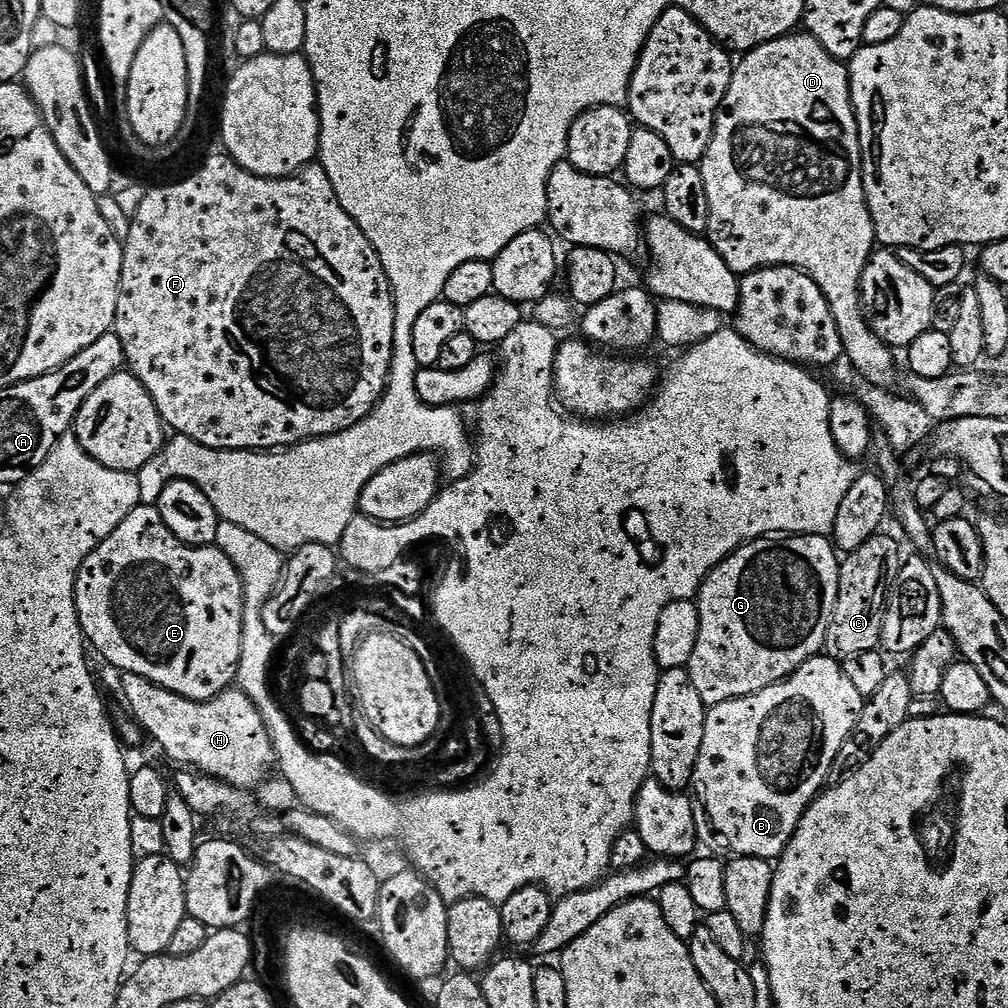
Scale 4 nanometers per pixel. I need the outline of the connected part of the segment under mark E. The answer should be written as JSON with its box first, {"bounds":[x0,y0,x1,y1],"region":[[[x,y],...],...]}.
{"bounds":[76,506,244,700],"region":[[[141,506],[135,508],[110,534],[110,538],[103,540],[87,558],[82,562],[80,573],[76,575],[76,609],[80,615],[80,629],[84,632],[84,639],[93,649],[100,651],[100,656],[108,664],[121,668],[121,673],[129,676],[141,676],[156,684],[160,688],[170,690],[187,700],[213,700],[223,692],[229,691],[237,679],[237,668],[242,654],[243,620],[244,620],[244,584],[238,569],[232,564],[231,559],[219,547],[193,548],[184,544],[162,522],[159,507]]]}

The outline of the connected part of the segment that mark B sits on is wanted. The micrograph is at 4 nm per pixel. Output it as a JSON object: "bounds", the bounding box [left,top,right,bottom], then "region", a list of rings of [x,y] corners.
{"bounds":[690,654,865,862],"region":[[[826,654],[813,656],[807,660],[797,672],[793,672],[786,680],[779,680],[777,684],[772,684],[764,688],[761,692],[755,692],[749,696],[743,696],[737,700],[727,700],[721,704],[713,704],[707,709],[706,730],[702,734],[702,746],[698,754],[696,769],[692,775],[690,785],[691,791],[696,791],[694,795],[694,804],[701,813],[705,812],[708,816],[697,814],[694,818],[694,826],[697,830],[697,838],[701,845],[704,844],[709,853],[719,854],[724,858],[735,858],[737,856],[753,856],[762,858],[769,862],[775,862],[780,859],[780,855],[788,849],[790,838],[802,818],[802,814],[812,804],[812,801],[820,795],[822,789],[829,783],[828,775],[832,772],[832,767],[836,764],[836,759],[840,756],[840,751],[844,748],[844,743],[851,738],[852,732],[857,731],[860,723],[860,715],[864,709],[865,697],[854,690],[850,683],[850,678],[846,678],[843,667],[837,661],[831,660]]]}

